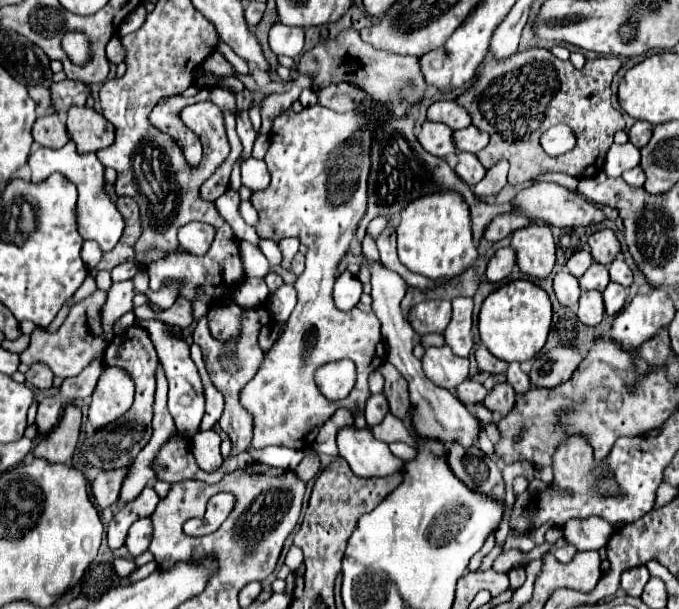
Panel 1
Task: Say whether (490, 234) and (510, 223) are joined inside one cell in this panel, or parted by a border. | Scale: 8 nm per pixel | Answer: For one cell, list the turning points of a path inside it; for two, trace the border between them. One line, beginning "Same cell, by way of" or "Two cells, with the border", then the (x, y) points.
Same cell, by way of (502, 222)

